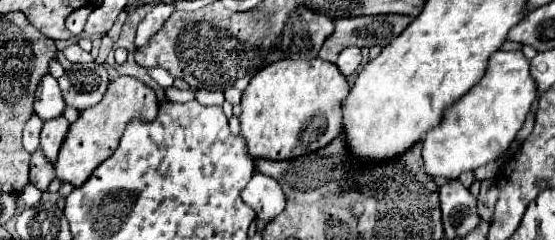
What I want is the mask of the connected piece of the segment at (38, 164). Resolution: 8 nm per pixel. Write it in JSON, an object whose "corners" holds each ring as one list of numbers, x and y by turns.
{"corners":[[37,149,31,155,31,185,35,185,39,191,47,191,49,183,55,179,55,167,43,157,43,151]]}

